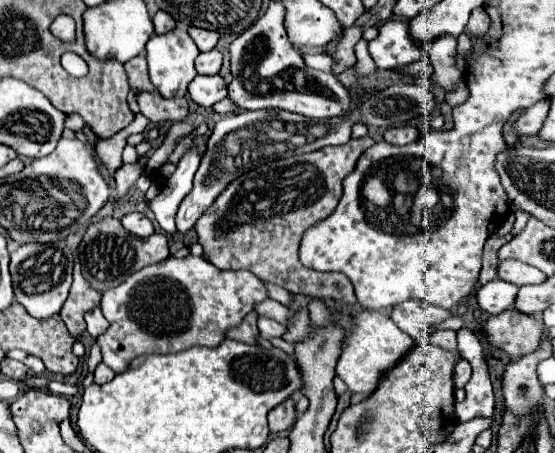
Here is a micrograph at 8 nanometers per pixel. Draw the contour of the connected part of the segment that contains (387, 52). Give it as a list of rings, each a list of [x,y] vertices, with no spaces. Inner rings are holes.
[[[388,19],[380,27],[378,37],[368,43],[368,51],[378,69],[404,67],[424,57],[408,37],[408,23],[396,19]]]

